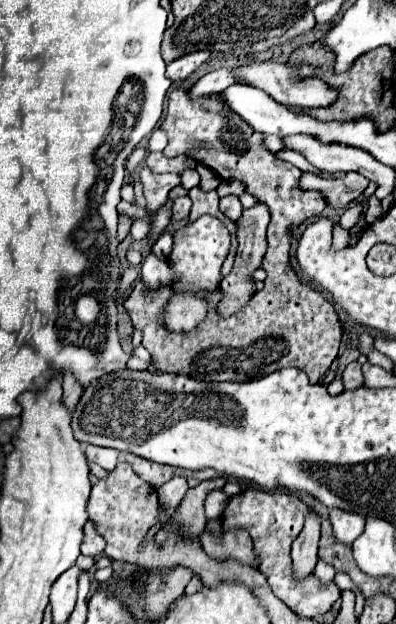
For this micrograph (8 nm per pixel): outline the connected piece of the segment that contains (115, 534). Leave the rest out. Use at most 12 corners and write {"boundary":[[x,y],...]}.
{"boundary":[[121,460],[91,474],[89,520],[105,554],[139,562],[139,542],[161,517],[158,494]]}

